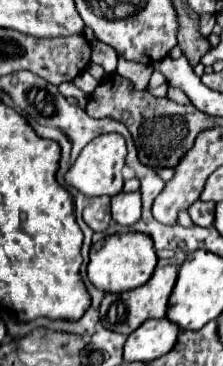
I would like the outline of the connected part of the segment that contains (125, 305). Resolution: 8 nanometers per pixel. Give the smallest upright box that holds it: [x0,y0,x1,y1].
[100,265,178,335]

